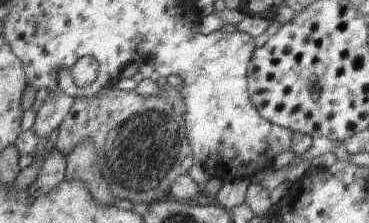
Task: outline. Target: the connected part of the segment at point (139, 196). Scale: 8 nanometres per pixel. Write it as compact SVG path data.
M106 87L96 96L74 99L72 108L58 127L58 138L53 151L60 152L66 157L76 144L82 142L82 138L90 138L96 148L96 158L101 173L116 200L126 198L133 204L144 202L148 205L150 202L162 201L169 197L170 184L178 176L187 174L192 164L196 162L190 150L188 138L186 138L184 124L183 115L163 98L144 97L135 90L125 91L115 87Z

